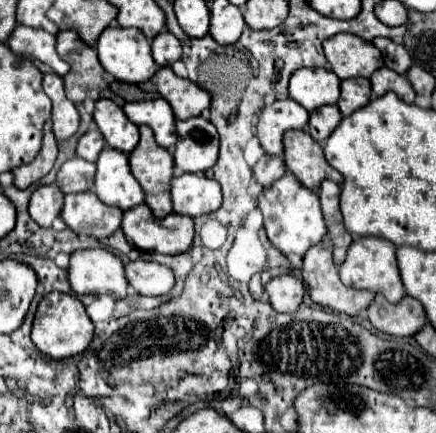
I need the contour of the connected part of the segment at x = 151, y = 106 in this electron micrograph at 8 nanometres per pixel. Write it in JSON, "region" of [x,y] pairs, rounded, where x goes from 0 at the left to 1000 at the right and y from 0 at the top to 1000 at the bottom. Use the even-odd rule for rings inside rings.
{"region":[[[378,229],[351,233],[314,233],[287,238],[287,261],[310,289],[342,289],[356,307],[356,321],[369,339],[388,344],[406,330],[406,298],[401,298],[401,266],[392,242]]]}

